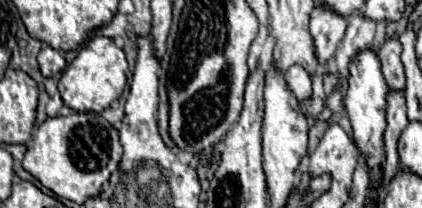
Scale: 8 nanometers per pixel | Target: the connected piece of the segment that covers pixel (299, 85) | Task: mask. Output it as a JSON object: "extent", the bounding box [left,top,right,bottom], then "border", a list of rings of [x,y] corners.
{"extent":[286,64,312,100],"border":[[[298,64],[290,66],[286,72],[286,80],[298,100],[308,100],[312,96],[312,80],[310,80],[310,74],[302,66]]]}

